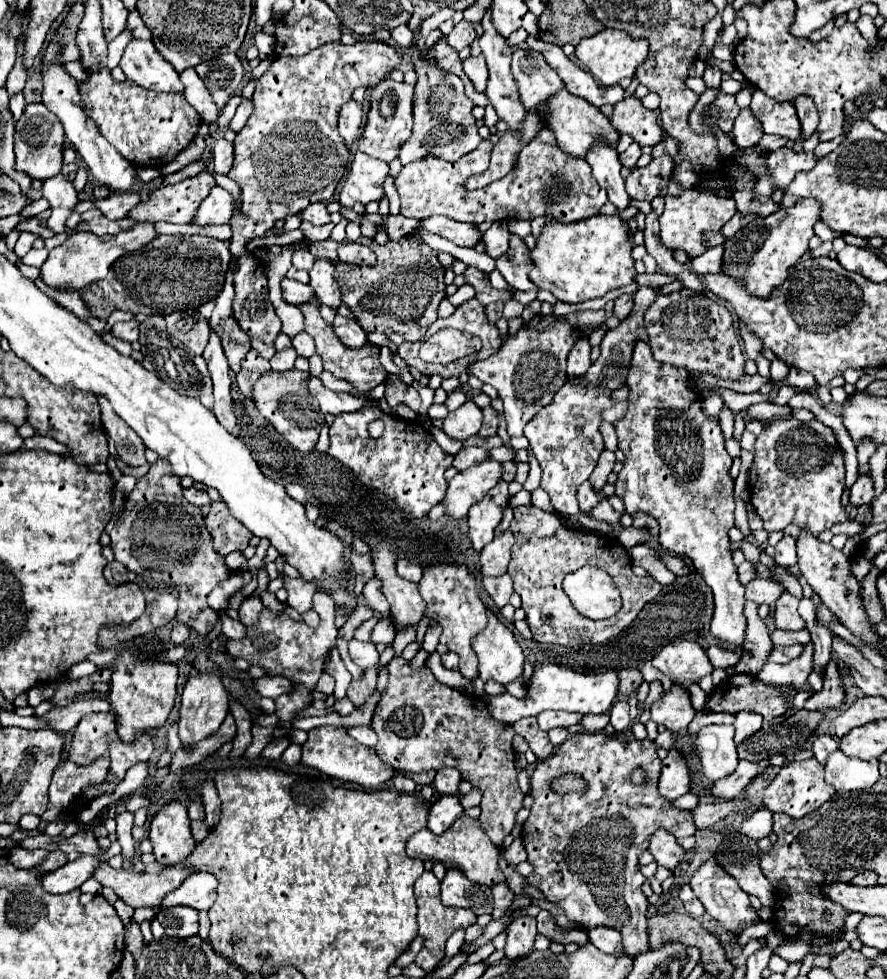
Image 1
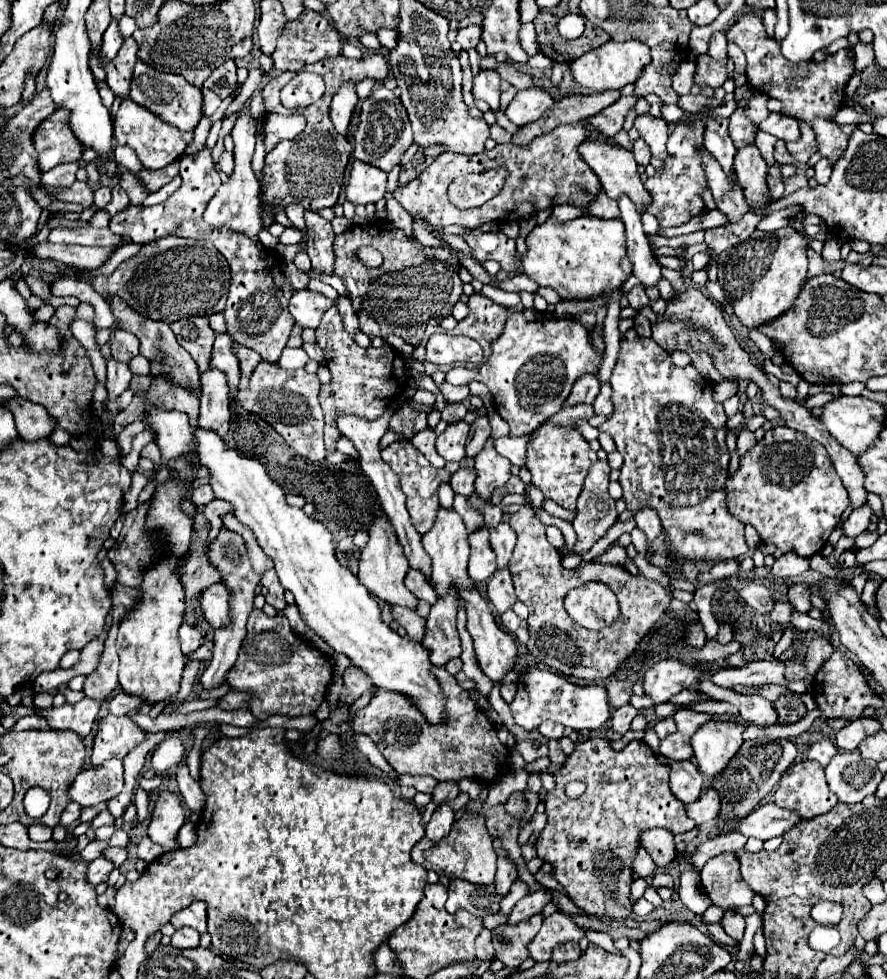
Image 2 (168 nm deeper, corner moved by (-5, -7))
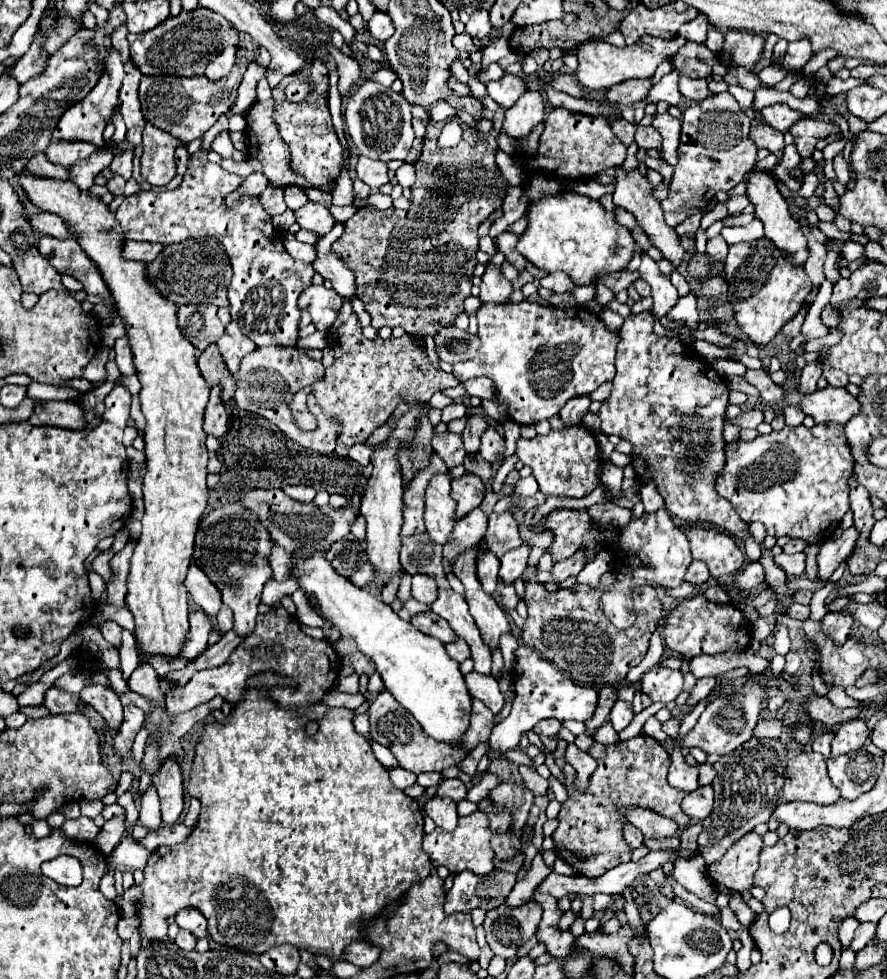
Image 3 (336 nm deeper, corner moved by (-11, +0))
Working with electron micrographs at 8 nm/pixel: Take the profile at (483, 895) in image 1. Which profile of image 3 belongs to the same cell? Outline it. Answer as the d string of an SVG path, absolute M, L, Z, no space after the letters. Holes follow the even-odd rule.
M462 871L454 877L454 885L452 889L446 893L446 903L444 903L444 911L446 915L452 915L452 913L470 913L472 909L476 907L482 907L482 909L494 909L494 907L500 907L508 893L512 891L516 883L516 875L514 873L508 873L508 871L492 871L488 875L474 875L472 871Z

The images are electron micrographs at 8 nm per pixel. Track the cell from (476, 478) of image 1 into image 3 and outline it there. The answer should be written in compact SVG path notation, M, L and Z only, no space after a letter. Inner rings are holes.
M488 427L486 433L482 435L482 445L478 453L484 457L484 461L488 461L490 465L496 465L504 461L504 451L506 451L504 437L494 427Z

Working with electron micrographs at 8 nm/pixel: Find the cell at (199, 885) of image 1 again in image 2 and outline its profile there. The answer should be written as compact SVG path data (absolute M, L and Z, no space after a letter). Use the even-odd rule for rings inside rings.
M192 902L188 908L176 912L170 920L170 924L178 930L182 926L190 926L194 930L198 930L200 934L206 932L206 906L204 902Z

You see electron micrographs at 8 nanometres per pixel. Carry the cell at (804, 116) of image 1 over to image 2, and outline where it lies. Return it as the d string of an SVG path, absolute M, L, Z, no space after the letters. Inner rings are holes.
M800 126L800 140L796 142L788 142L788 152L796 158L796 162L808 162L808 158L818 150L818 144L816 144L816 134L810 126Z

